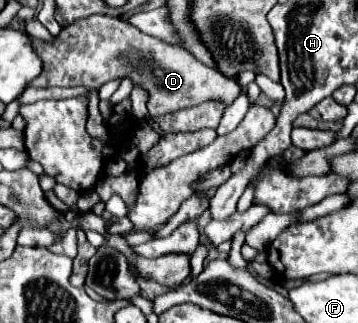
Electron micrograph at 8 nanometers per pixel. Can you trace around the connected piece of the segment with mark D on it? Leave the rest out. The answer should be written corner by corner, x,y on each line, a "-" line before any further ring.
91,16
63,28
51,44
33,38
33,46
43,60
43,72
31,82
31,86
85,86
99,90
111,78
129,76
133,78
133,84
143,84
149,90
147,106
151,118
181,108
191,108
207,100
231,106
241,94
241,88
235,80
205,66
191,52
159,38
151,38
121,18

